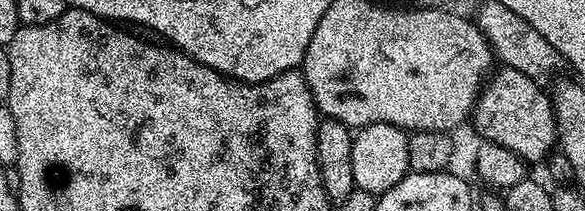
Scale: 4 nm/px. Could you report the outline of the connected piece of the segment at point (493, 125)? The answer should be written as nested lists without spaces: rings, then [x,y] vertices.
[[[499,67],[490,74],[489,80],[482,86],[473,110],[475,129],[480,133],[483,141],[492,141],[501,147],[509,147],[513,155],[517,155],[525,163],[531,161],[546,162],[547,156],[553,152],[557,145],[557,130],[555,127],[555,106],[552,98],[540,82],[534,81],[529,75],[521,71],[506,67]]]

